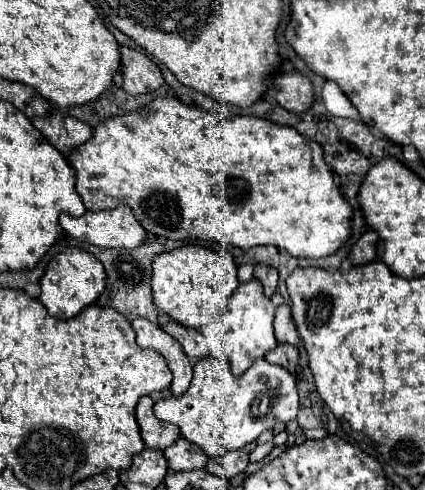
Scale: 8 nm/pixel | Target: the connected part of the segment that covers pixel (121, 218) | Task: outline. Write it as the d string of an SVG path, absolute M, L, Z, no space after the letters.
M119 205L119 207L107 209L107 211L85 211L81 217L61 215L59 223L61 223L63 231L69 233L71 237L97 245L97 247L107 247L107 249L135 249L147 237L147 231L141 227L141 223L135 219L131 207L127 207L127 205Z

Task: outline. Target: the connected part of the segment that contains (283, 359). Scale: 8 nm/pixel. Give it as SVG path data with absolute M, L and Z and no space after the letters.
M279 343L275 351L271 351L265 361L273 363L273 365L281 365L285 367L289 373L295 373L297 369L297 363L299 363L299 351L291 345L285 345L285 343Z

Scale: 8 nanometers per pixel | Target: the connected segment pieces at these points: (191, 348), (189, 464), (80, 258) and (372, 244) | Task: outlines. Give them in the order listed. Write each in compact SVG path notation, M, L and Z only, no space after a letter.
M175 321L165 323L163 329L181 343L185 355L187 355L191 361L199 361L199 359L203 359L203 357L209 357L209 347L207 347L207 343L205 343L205 337L203 337L197 329L181 327L181 325L175 323Z
M183 437L167 447L163 455L169 463L169 471L193 471L207 465L207 455L203 455L203 451L193 443L187 443Z
M67 249L65 253L59 253L55 259L49 261L47 271L39 281L41 285L39 301L47 307L51 317L71 319L99 299L101 291L105 289L105 279L107 279L105 269L99 263L99 259L95 259L95 255L83 249Z
M367 231L351 249L349 259L353 261L353 265L363 265L363 263L371 263L377 259L377 239L379 235L375 231Z

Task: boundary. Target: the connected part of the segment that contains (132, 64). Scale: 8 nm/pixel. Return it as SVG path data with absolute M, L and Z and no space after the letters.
M121 47L121 61L123 61L123 89L131 95L153 93L157 91L165 79L161 69L141 51Z

